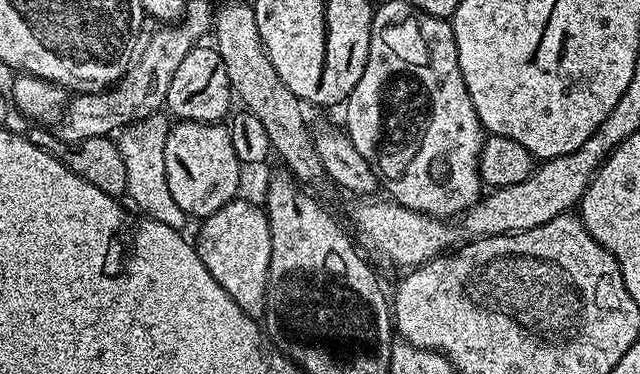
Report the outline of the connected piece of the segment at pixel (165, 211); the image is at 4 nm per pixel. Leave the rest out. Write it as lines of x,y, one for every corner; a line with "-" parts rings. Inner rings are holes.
151,115
146,120
139,120
128,125
120,133
119,147
123,154
123,166
127,166
125,190
128,199
133,199
132,207
138,213
148,216
150,220
163,222
163,226
181,230
187,223
187,217
183,210
179,210
175,198
171,198
171,190
167,190
167,162
163,158
170,127
170,121
164,115

